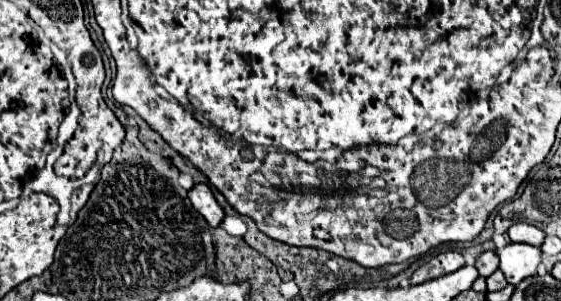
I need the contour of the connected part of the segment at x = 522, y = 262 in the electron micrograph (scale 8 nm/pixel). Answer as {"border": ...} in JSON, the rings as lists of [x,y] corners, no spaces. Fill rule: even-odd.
{"border":[[[509,243],[503,249],[497,249],[499,269],[505,273],[511,285],[521,283],[527,277],[537,275],[537,267],[541,263],[543,251],[525,243]]]}

